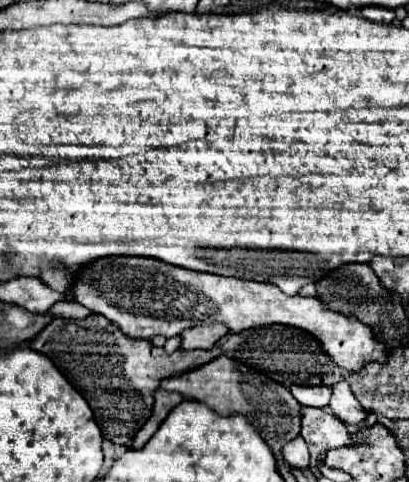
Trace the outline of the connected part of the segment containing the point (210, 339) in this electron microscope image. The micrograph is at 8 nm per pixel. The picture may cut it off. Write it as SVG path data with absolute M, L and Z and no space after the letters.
M116 256L92 262L80 272L74 284L74 300L88 310L106 316L110 322L118 324L124 334L136 340L150 340L156 334L162 334L164 338L180 334L182 350L208 350L228 332L236 334L256 326L284 324L312 334L320 342L324 354L344 370L360 372L370 362L388 362L388 350L376 340L366 324L324 308L318 298L304 298L298 294L286 296L274 284L192 272L162 264L154 258Z

